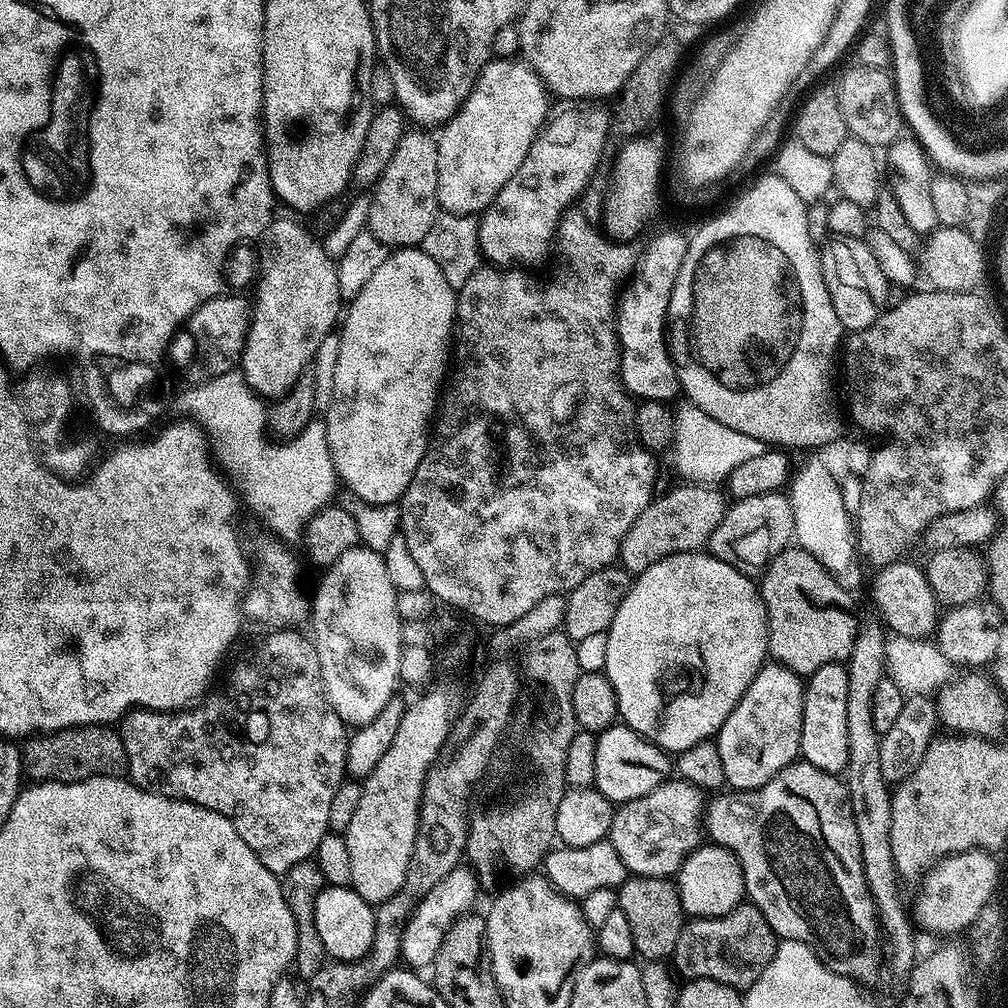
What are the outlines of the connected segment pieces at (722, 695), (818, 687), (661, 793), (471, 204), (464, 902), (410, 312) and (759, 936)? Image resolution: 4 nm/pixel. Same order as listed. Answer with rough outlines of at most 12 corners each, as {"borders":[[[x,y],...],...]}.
{"borders":[[[704,550],[633,579],[603,673],[669,754],[769,659],[757,581]],[[844,664],[807,677],[803,763],[848,766]],[[669,778],[612,813],[633,876],[675,877],[702,843],[701,789]],[[489,59],[439,129],[438,202],[476,216],[550,115],[523,59]],[[458,866],[417,902],[400,935],[409,969],[432,965],[471,909],[476,873]],[[397,248],[347,305],[328,445],[396,504],[428,449],[457,289]],[[742,902],[689,919],[670,964],[685,981],[758,982],[777,934]]]}

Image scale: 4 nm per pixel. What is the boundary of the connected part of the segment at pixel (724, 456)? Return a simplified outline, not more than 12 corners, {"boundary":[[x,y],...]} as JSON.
{"boundary":[[687,406],[676,417],[676,466],[716,486],[765,455],[750,434]]}

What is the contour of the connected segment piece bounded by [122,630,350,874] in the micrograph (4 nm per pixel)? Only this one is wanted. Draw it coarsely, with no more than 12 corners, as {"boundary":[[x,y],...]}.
{"boundary":[[272,630],[228,689],[122,721],[133,784],[315,857],[349,729]]}

